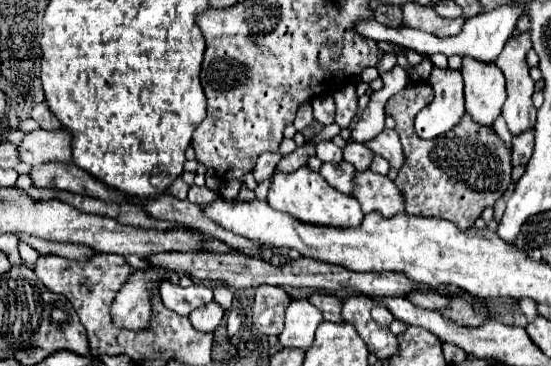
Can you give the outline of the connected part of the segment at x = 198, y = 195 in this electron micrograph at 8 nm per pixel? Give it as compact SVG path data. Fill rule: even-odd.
M193 185L189 191L189 201L197 203L197 205L209 205L209 201L213 201L213 197L221 197L217 191L211 191L207 187L197 187Z

